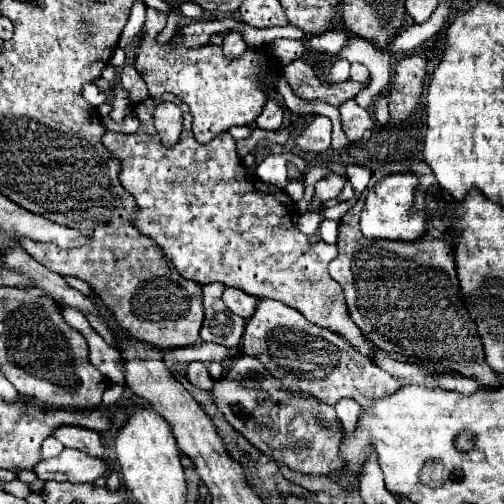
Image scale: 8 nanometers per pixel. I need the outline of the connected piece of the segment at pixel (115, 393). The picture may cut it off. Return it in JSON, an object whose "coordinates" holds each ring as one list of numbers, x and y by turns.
{"coordinates":[[110,384,108,390,104,392,104,398,102,398,102,404,104,406,112,406,124,392,124,386,122,384]]}

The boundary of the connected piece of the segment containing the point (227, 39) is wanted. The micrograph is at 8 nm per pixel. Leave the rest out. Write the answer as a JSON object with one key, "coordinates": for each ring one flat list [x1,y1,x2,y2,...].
{"coordinates":[[234,28,234,30,224,32,224,44,222,44,222,48,224,48,226,58,238,58,238,56,244,54,244,50,248,46,246,46,246,42,242,38,242,32,238,28]]}

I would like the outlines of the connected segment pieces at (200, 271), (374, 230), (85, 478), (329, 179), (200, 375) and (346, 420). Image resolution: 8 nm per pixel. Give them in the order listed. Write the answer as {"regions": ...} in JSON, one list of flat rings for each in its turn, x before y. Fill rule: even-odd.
{"regions":[[[146,98,134,106,136,116,140,118,138,132,128,136,118,132,106,132,102,136,102,144,114,154,114,158,122,162,120,184,136,200,138,212,132,216,134,226,144,236,156,240,172,262,178,262,176,270,178,274,182,274,182,278,194,280,198,284,222,282,224,286,240,288,242,292,256,298,280,300,292,308,298,308,312,324,342,334,342,338,346,338,350,346,354,346,360,354,372,358,374,344,370,344,362,330,358,330,358,326,352,322,342,288,328,274,328,264,336,258,336,246,310,244,308,236,302,234,296,226,298,208,294,200,282,188,266,184,254,174,246,174,246,166,236,154,236,140,228,132,218,134,218,138,208,144,198,144,192,136,192,116,186,104,178,104,184,112,180,142,174,148,164,148,152,124,152,112,156,106,156,98]],[[402,172,402,174,390,174,382,178,374,188,370,190,364,210,360,214,361,232,366,238,388,239,388,240,418,240,422,238,426,230,425,214,412,212,414,204,414,192,418,186,418,178,412,172],[408,232,408,236,404,236]],[[64,448,60,456,40,460,34,466,34,474,40,480,56,480,56,482,78,482,92,484,106,472,106,462,92,458,80,450]],[[330,173,329,176,322,178,322,180,314,186,314,188,316,188,314,196,320,198,322,202,336,198,344,186,343,180,346,179,335,173]],[[198,362,188,364,186,380,188,380,190,384,194,384,196,388,200,388,200,390,208,390,208,388,214,384,214,380,208,376,206,364,202,364,202,362,200,362,200,364,198,364]],[[344,398,344,400,340,400,340,402,334,406,334,410,336,410,336,414,338,414,340,422,342,422,342,428,344,428,346,432,354,432,356,422,358,422,358,416,360,416,360,412,362,412,362,408,358,406,358,402,352,402,350,398]]]}

